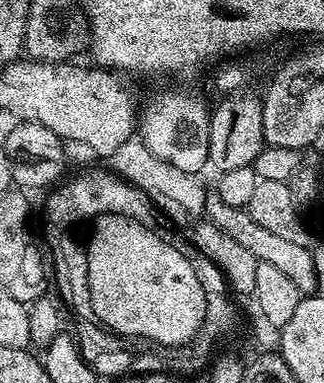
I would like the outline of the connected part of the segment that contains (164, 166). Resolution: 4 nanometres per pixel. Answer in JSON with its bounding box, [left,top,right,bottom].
[106,137,208,226]

